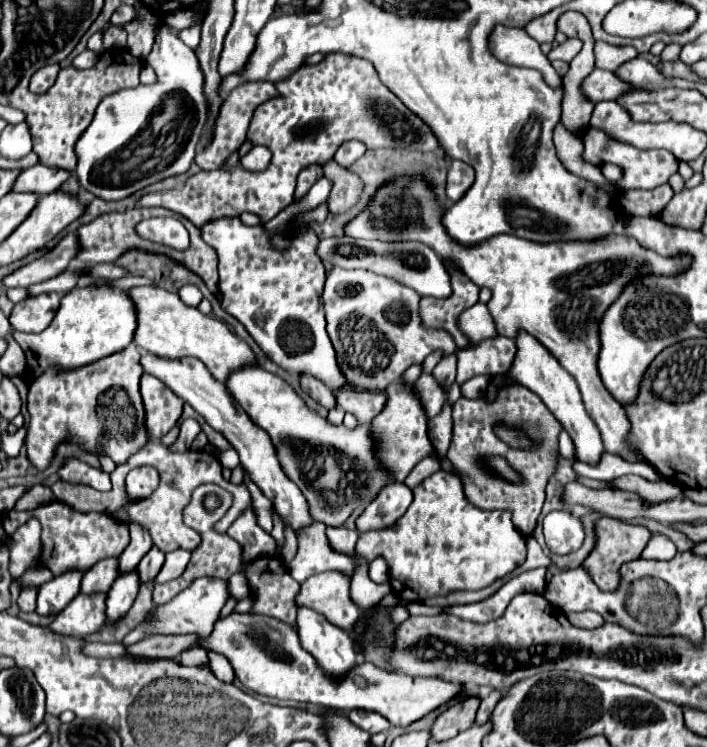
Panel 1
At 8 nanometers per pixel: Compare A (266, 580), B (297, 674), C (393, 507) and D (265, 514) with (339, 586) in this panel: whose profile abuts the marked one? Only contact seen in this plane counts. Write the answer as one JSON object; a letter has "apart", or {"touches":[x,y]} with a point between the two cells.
{"A":{"touches":[296,596]},"B":"apart","C":"apart","D":"apart"}

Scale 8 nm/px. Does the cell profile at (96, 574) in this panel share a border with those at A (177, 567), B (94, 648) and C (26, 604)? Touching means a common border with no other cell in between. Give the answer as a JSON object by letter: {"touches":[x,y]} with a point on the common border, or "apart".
{"A":"apart","B":"apart","C":"apart"}

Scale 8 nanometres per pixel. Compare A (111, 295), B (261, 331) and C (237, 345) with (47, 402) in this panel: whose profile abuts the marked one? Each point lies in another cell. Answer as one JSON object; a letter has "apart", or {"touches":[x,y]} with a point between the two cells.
{"A":{"touches":[83,364]},"B":"apart","C":{"touches":[137,346]}}

